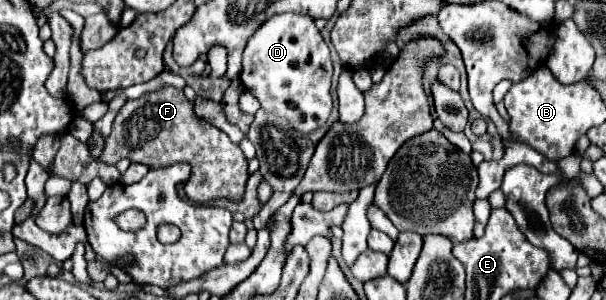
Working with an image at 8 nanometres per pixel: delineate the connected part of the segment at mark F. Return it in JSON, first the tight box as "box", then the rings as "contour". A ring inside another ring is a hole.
{"box":[99,86,249,202],"contour":[[[163,86],[161,90],[143,94],[137,100],[127,100],[119,110],[99,160],[105,164],[117,164],[121,158],[141,162],[149,168],[189,162],[191,176],[184,190],[193,202],[194,196],[199,198],[199,202],[209,202],[213,198],[239,200],[249,178],[247,160],[241,148],[233,144],[223,130],[215,128],[205,118],[199,118],[193,110],[193,102],[185,98],[183,90],[173,86]]]}

